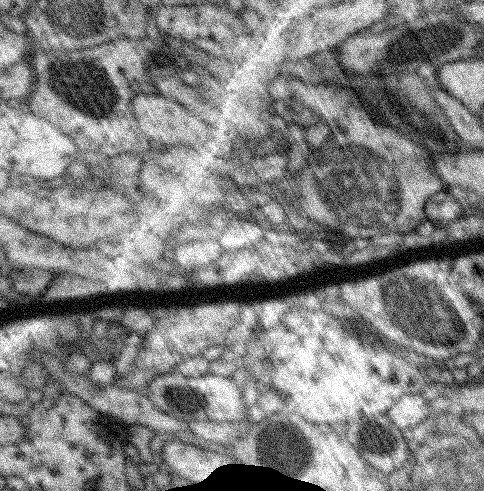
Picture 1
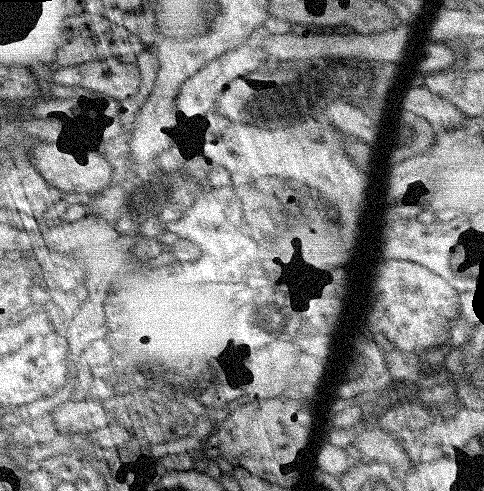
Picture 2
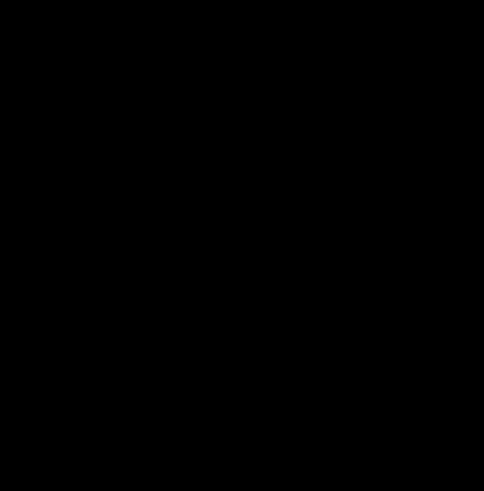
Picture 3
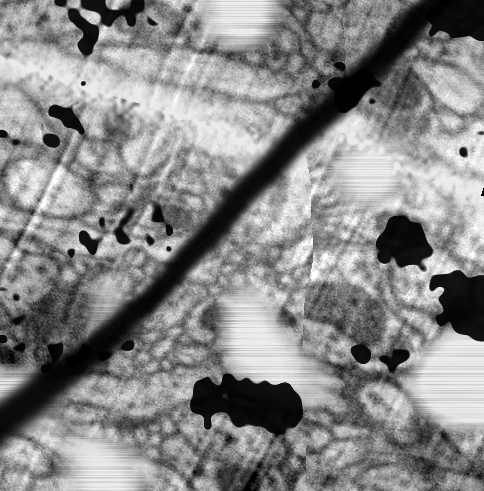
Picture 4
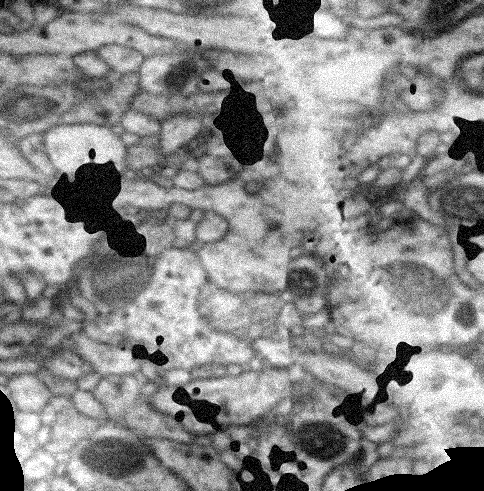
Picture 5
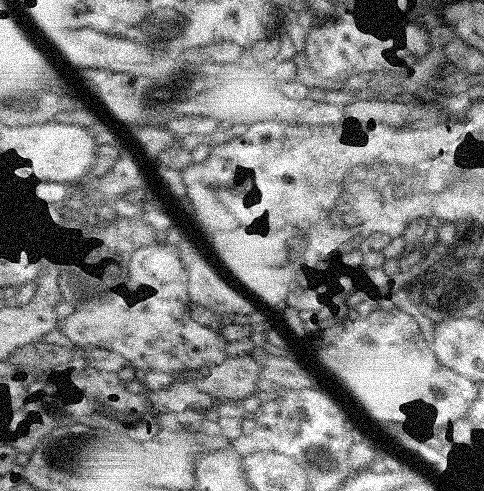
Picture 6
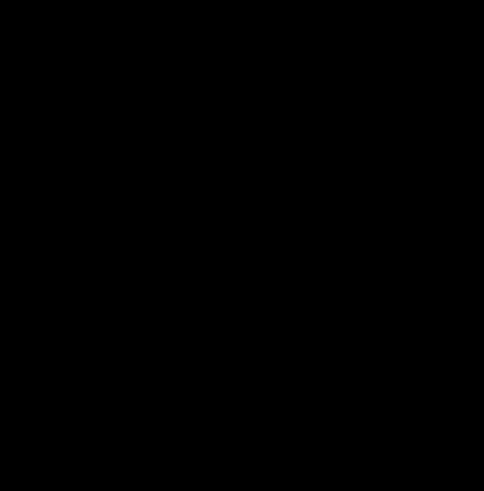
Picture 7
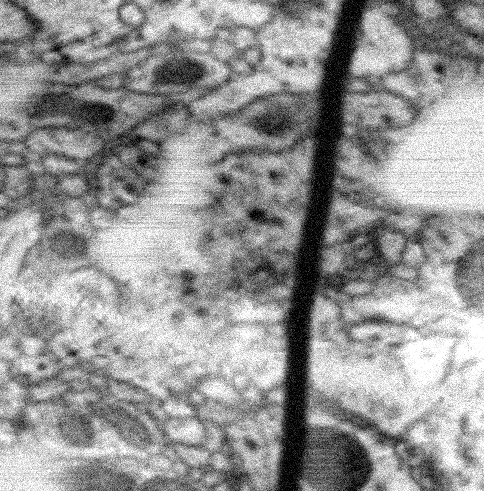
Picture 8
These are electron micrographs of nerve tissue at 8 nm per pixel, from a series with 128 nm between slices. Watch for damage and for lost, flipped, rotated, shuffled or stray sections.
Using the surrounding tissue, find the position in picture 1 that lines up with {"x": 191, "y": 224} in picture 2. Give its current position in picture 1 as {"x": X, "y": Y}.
{"x": 268, "y": 178}

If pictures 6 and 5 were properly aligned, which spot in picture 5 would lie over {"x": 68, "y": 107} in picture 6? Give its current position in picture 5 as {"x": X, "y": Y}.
{"x": 76, "y": 112}

